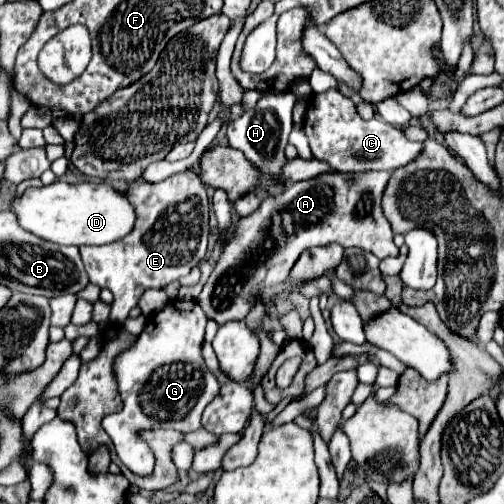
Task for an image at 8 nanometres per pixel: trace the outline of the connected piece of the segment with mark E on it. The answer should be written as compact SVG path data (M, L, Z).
M190 169L160 183L132 183L126 195L136 207L136 227L132 235L120 243L80 247L90 283L108 287L114 293L110 319L118 325L128 319L130 309L138 305L146 289L164 289L168 283L188 275L190 269L204 259L210 235L206 187Z

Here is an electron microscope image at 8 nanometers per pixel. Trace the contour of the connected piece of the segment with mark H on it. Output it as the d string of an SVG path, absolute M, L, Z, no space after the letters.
M264 93L264 97L260 97L260 101L254 109L250 109L240 119L236 119L228 125L230 147L240 149L252 165L258 165L264 171L264 187L260 187L256 193L268 195L272 185L280 177L280 167L284 165L284 159L286 159L284 147L288 143L288 135L292 129L294 101L296 101L296 97L292 93Z

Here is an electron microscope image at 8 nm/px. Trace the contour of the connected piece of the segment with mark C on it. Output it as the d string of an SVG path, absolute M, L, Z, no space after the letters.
M338 91L318 93L312 97L304 119L304 133L308 137L314 157L328 161L330 167L340 173L394 171L396 167L412 163L424 149L422 143L406 139L402 129L396 129L382 119L362 121L356 113L352 99L344 97Z

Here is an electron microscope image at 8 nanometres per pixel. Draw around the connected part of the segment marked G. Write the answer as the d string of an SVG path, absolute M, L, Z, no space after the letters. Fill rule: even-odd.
M170 301L146 321L136 345L116 357L114 373L124 409L104 417L102 427L110 435L120 461L140 477L152 475L156 465L154 451L140 433L150 429L178 429L184 433L200 429L202 411L220 391L220 383L208 371L200 353L204 327L206 315L196 301Z

